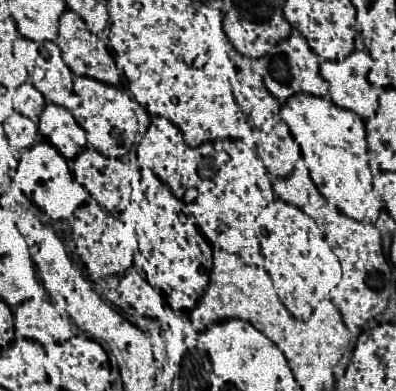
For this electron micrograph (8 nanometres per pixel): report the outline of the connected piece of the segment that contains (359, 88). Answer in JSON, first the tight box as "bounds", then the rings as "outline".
{"bounds":[322,51,378,119],"outline":[[[358,51],[344,61],[322,63],[322,77],[330,83],[330,99],[338,107],[350,109],[364,119],[370,119],[378,105],[378,93],[366,77],[368,69],[368,57]]]}

